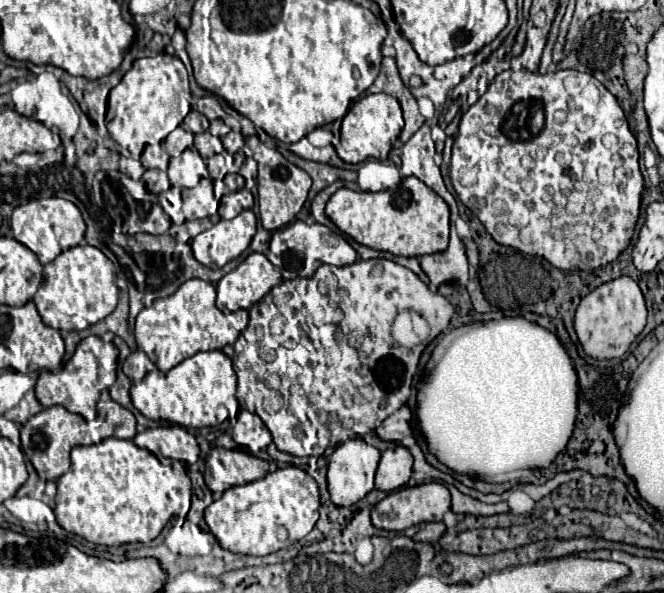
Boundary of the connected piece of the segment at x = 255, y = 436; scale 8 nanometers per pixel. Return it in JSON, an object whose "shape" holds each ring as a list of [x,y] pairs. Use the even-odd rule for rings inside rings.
{"shape":[[[241,411],[237,417],[237,423],[233,427],[233,441],[239,447],[247,449],[249,453],[257,455],[257,453],[265,451],[267,445],[271,443],[271,433],[259,415]]]}

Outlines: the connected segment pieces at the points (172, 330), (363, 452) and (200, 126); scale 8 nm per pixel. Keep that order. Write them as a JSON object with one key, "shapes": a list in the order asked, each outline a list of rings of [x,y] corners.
{"shapes":[[[[195,277],[185,281],[173,295],[153,301],[151,307],[143,309],[137,315],[135,323],[137,345],[141,351],[147,353],[147,357],[157,365],[157,369],[165,373],[199,351],[223,349],[225,345],[233,345],[237,341],[241,331],[249,323],[249,312],[239,309],[233,315],[225,315],[217,309],[216,297],[214,284]]],[[[349,439],[341,443],[333,455],[329,457],[329,471],[327,471],[327,483],[329,483],[329,493],[331,501],[337,507],[349,507],[363,499],[371,489],[373,489],[373,477],[379,465],[379,449],[367,445],[363,439]]],[[[192,109],[190,113],[188,113],[181,124],[184,129],[191,131],[193,134],[199,134],[201,132],[207,131],[209,125],[209,120],[195,109]]]]}

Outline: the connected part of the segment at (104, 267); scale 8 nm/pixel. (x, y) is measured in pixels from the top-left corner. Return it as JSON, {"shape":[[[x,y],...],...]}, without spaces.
{"shape":[[[77,245],[43,267],[43,283],[33,297],[33,303],[45,325],[65,331],[83,331],[105,319],[117,307],[117,299],[119,289],[113,263],[97,247]]]}

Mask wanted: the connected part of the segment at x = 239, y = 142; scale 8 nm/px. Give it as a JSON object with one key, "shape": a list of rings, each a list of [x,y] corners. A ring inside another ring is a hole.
{"shape":[[[231,131],[222,138],[222,143],[224,149],[234,155],[244,146],[245,139],[241,133]]]}

